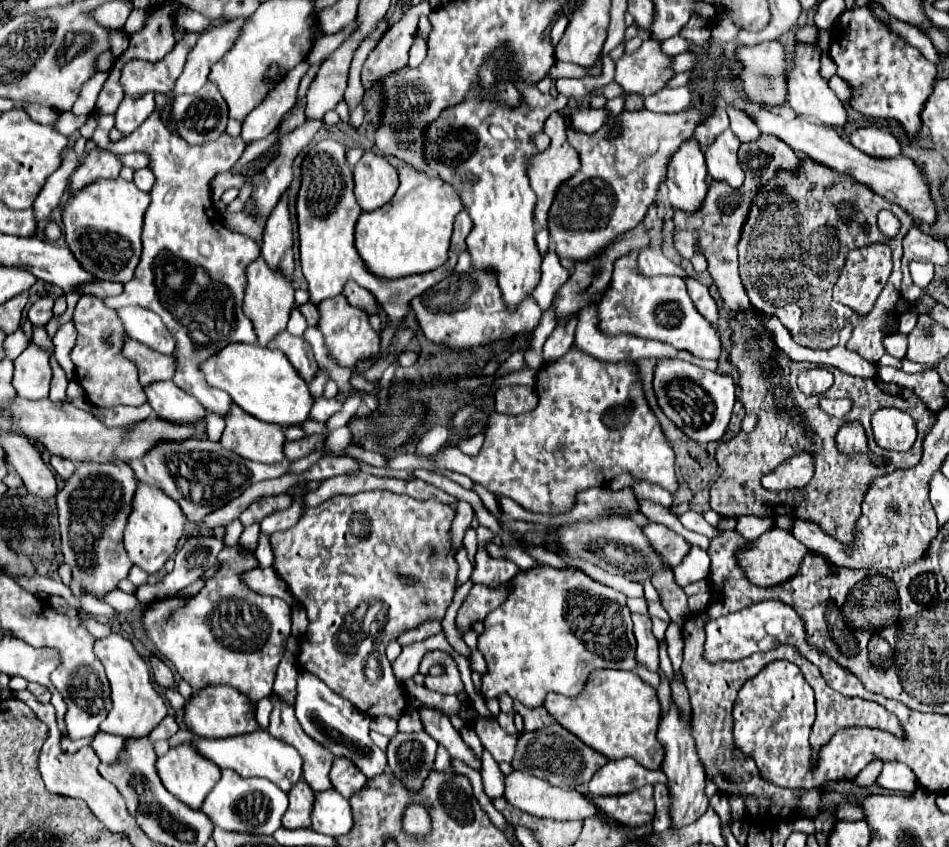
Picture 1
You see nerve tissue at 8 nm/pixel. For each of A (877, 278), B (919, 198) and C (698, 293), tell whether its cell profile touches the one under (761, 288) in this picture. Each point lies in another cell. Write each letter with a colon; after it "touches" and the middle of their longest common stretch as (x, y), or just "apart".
A: touches (880, 291)
B: touches (865, 185)
C: apart

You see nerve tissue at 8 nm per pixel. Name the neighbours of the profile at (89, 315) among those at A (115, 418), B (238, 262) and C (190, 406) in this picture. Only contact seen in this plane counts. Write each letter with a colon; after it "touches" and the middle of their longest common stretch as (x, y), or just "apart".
A: touches (120, 405)
B: touches (106, 305)
C: touches (145, 394)

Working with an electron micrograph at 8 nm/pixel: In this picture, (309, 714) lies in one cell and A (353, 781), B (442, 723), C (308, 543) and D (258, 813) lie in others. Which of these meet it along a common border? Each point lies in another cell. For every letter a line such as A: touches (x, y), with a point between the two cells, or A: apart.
A: touches (354, 764)
B: apart
C: touches (335, 692)
D: apart

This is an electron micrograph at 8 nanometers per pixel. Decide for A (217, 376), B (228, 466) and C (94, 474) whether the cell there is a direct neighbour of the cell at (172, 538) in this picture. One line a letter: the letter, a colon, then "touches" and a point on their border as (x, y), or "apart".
A: apart
B: touches (167, 495)
C: touches (126, 525)

